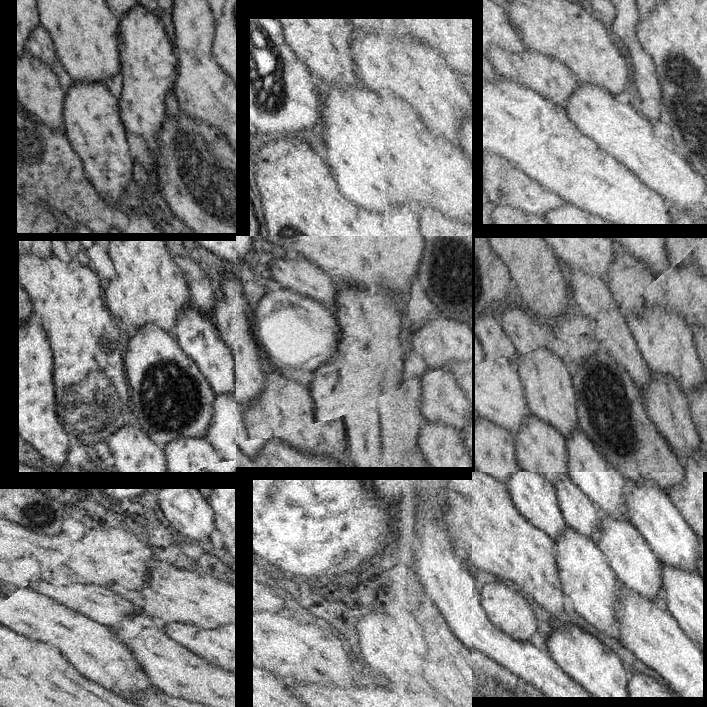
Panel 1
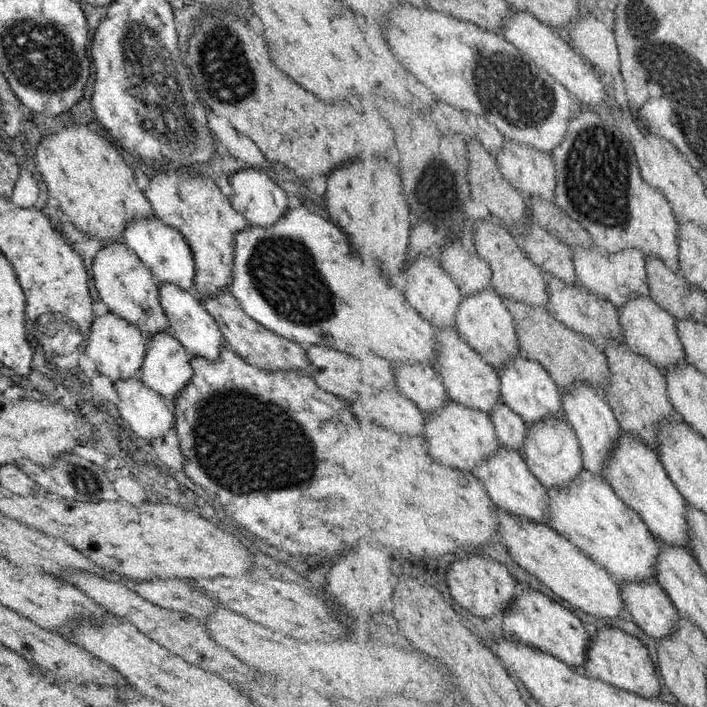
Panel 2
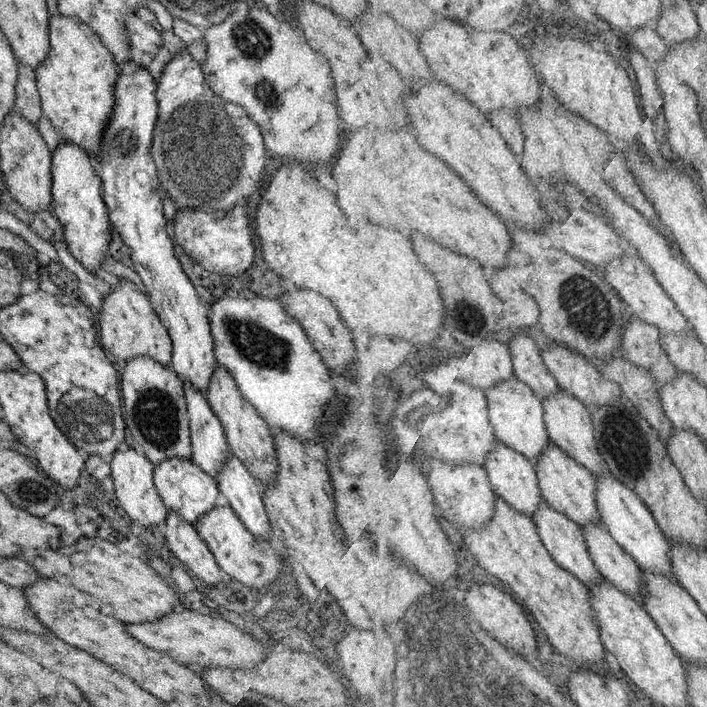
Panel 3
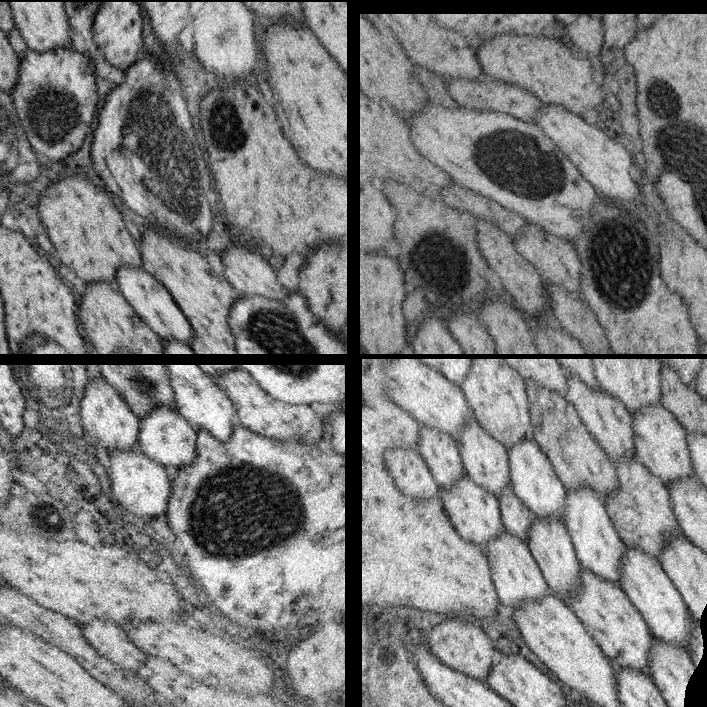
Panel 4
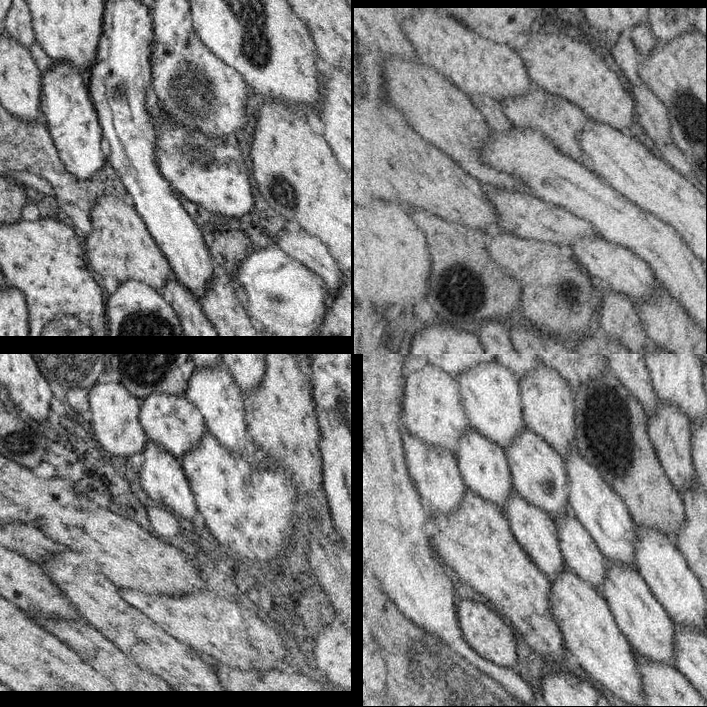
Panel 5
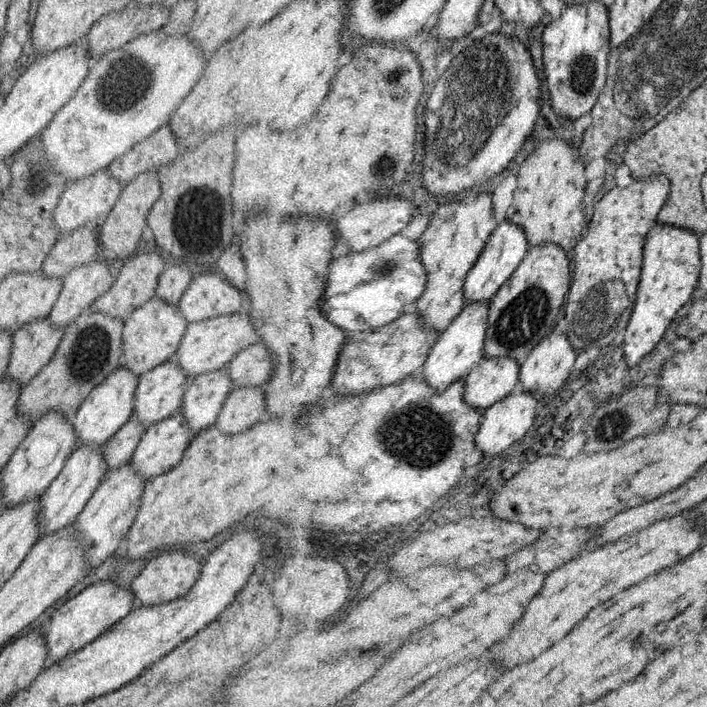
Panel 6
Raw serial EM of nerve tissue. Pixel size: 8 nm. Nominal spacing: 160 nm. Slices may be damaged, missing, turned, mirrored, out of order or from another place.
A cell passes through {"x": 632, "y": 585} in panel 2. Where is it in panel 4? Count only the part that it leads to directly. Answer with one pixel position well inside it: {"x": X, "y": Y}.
{"x": 641, "y": 700}

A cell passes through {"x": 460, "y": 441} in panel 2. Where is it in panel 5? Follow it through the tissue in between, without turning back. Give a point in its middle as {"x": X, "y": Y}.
{"x": 536, "y": 529}

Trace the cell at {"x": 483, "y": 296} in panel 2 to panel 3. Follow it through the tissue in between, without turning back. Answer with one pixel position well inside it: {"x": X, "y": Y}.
{"x": 570, "y": 422}

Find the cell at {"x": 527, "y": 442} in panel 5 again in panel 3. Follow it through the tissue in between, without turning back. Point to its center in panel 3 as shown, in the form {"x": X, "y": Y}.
{"x": 570, "y": 488}

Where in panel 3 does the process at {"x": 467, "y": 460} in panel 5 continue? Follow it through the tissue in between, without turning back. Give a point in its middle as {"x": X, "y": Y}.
{"x": 514, "y": 476}

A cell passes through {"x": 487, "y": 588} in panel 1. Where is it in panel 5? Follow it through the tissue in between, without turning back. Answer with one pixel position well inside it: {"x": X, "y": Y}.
{"x": 490, "y": 634}

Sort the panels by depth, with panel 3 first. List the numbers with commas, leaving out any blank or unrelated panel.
3, 5, 1, 6, 4, 2

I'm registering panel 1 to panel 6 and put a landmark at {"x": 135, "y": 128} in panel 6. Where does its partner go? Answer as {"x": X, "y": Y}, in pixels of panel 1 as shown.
{"x": 512, "y": 145}

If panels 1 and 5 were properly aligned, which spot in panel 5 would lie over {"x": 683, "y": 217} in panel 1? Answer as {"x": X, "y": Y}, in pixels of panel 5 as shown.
{"x": 690, "y": 234}

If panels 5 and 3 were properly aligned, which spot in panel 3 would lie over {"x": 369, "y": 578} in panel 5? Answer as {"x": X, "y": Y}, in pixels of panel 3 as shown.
{"x": 379, "y": 558}

